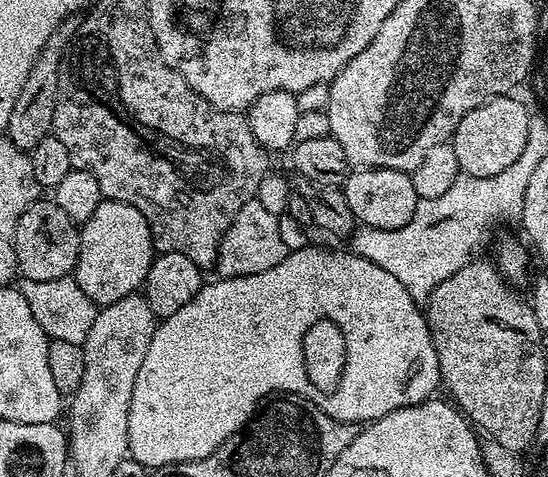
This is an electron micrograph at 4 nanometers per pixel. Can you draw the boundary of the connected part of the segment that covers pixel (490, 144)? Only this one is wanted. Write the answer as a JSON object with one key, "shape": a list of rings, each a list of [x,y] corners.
{"shape":[[[514,95],[497,96],[487,100],[481,106],[469,110],[465,118],[457,126],[450,143],[457,150],[457,162],[462,175],[473,178],[493,178],[493,174],[501,174],[508,166],[513,166],[517,158],[521,158],[521,150],[525,150],[525,142],[529,138],[529,122],[532,113]]]}

